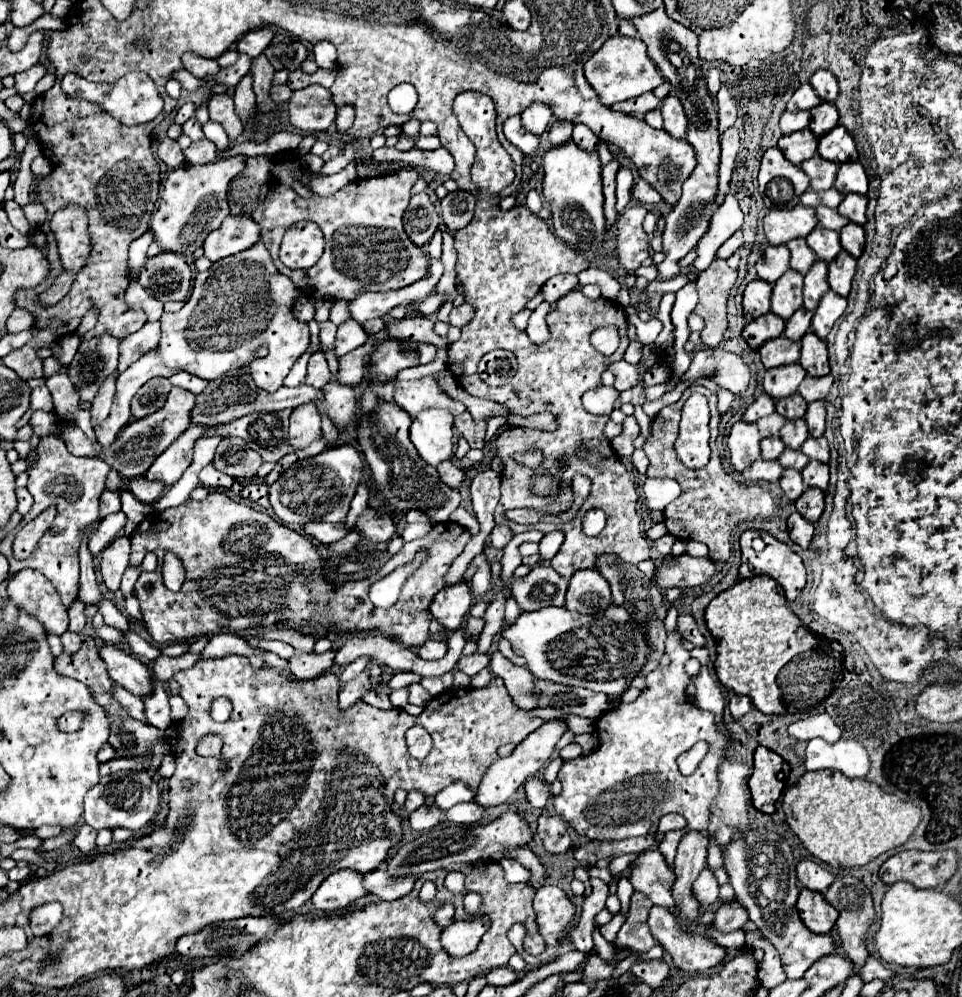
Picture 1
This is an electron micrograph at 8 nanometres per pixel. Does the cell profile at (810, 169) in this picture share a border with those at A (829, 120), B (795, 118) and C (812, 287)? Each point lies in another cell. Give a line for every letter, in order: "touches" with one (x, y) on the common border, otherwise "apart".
A: apart
B: apart
C: apart

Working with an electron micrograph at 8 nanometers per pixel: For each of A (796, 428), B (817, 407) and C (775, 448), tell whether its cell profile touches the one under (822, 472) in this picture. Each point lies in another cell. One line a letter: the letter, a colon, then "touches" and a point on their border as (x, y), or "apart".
A: apart
B: apart
C: apart

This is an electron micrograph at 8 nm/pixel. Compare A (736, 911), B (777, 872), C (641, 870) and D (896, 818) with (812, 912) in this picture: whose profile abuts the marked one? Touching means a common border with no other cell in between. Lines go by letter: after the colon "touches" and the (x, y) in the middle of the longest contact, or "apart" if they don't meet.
A: apart
B: touches (802, 920)
C: apart
D: apart

